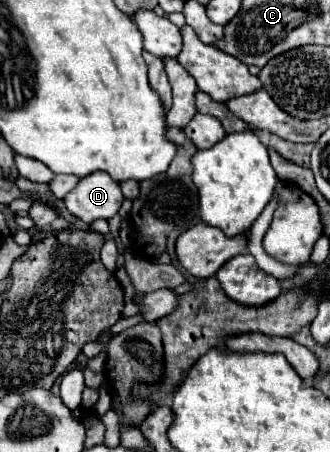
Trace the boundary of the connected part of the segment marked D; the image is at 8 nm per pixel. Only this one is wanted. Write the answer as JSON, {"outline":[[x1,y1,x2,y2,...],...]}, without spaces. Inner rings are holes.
{"outline":[[93,172,93,176,85,176,79,184,63,198,65,208,85,224,115,216,123,202,123,192,119,184,107,172]]}

